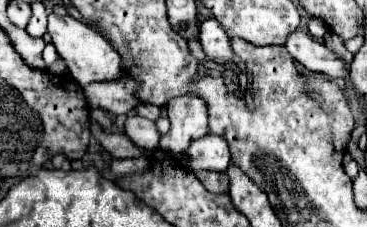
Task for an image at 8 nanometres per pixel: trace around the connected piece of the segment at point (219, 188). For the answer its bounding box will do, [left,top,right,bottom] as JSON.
[189,169,229,193]

